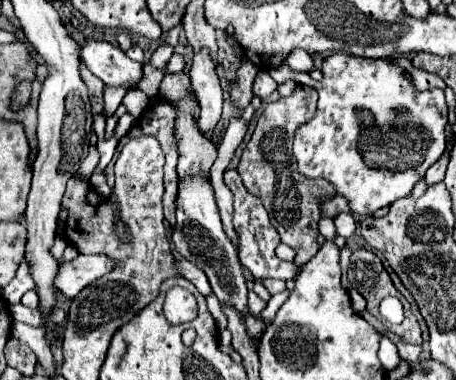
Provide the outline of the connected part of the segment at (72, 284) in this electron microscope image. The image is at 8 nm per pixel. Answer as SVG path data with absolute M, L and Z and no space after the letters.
M79 254L71 262L59 262L55 288L67 298L75 298L85 286L89 286L93 280L101 278L113 268L111 258L101 254Z

